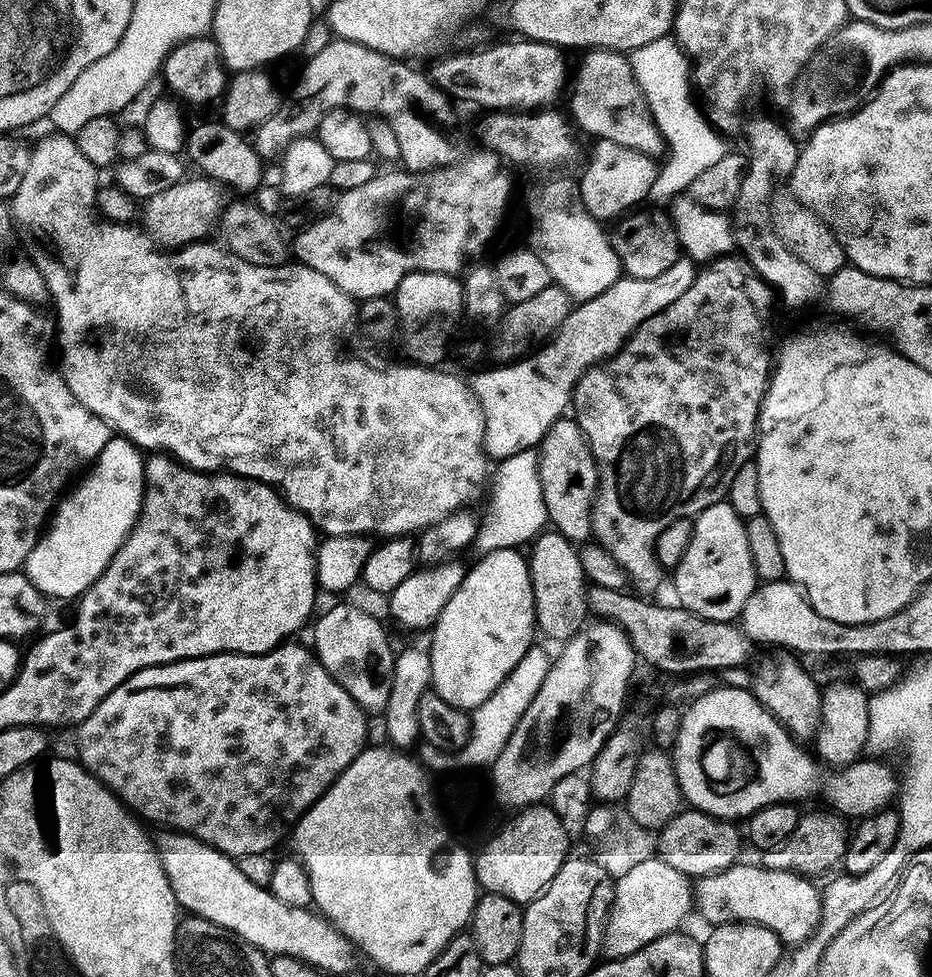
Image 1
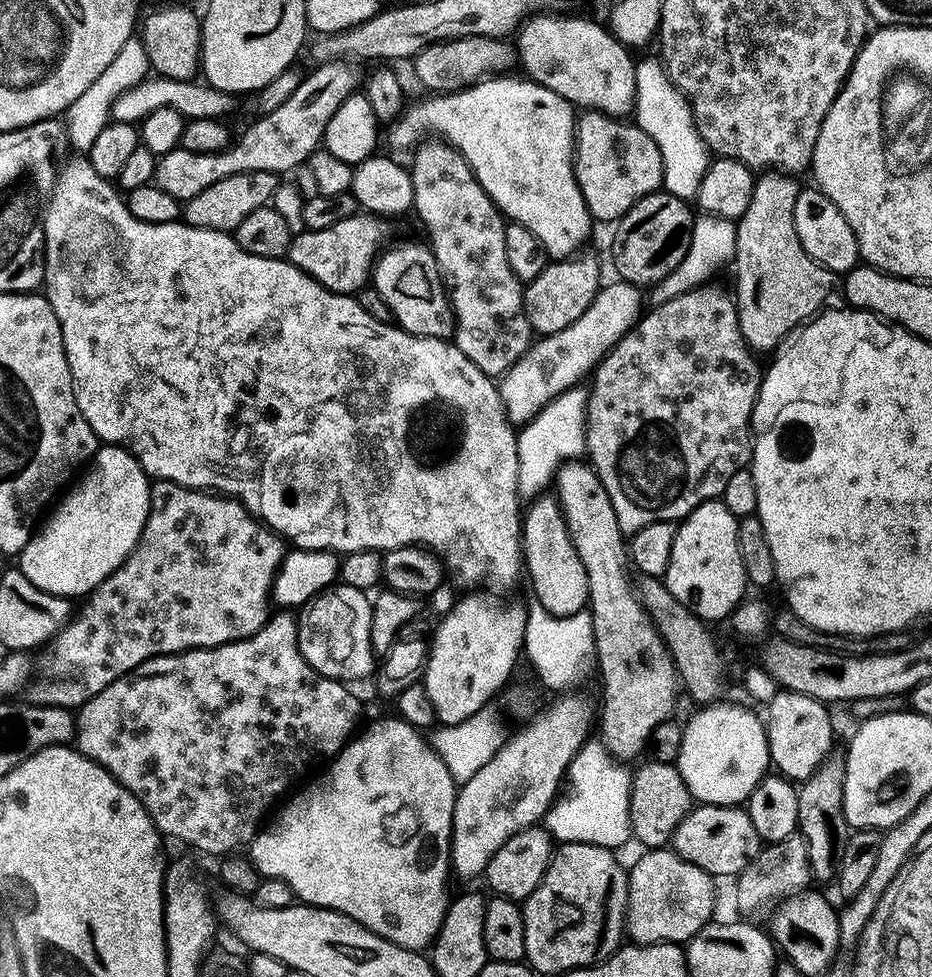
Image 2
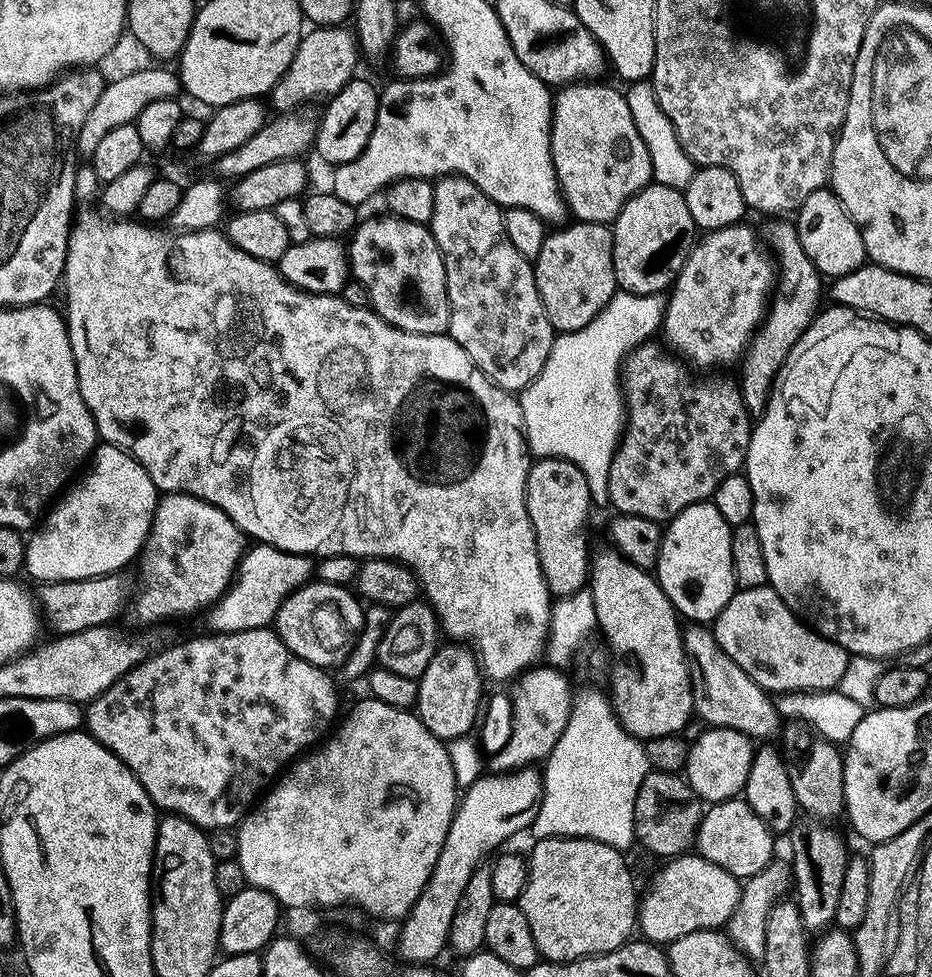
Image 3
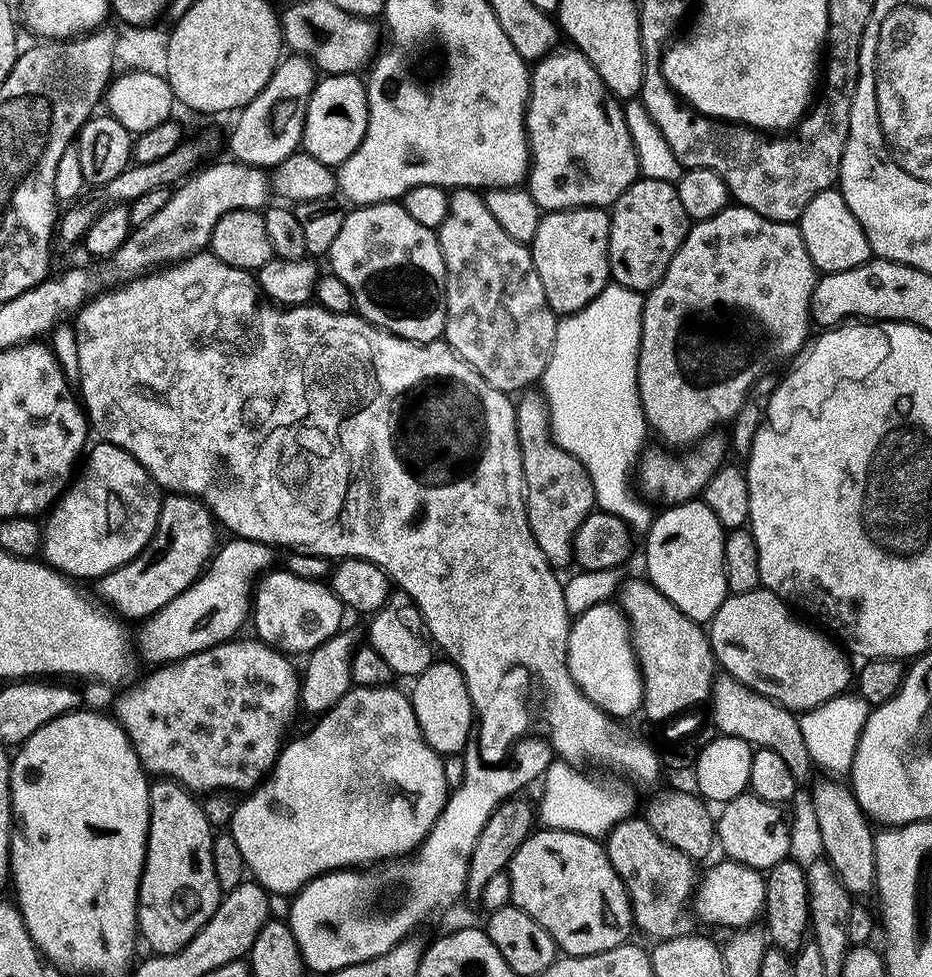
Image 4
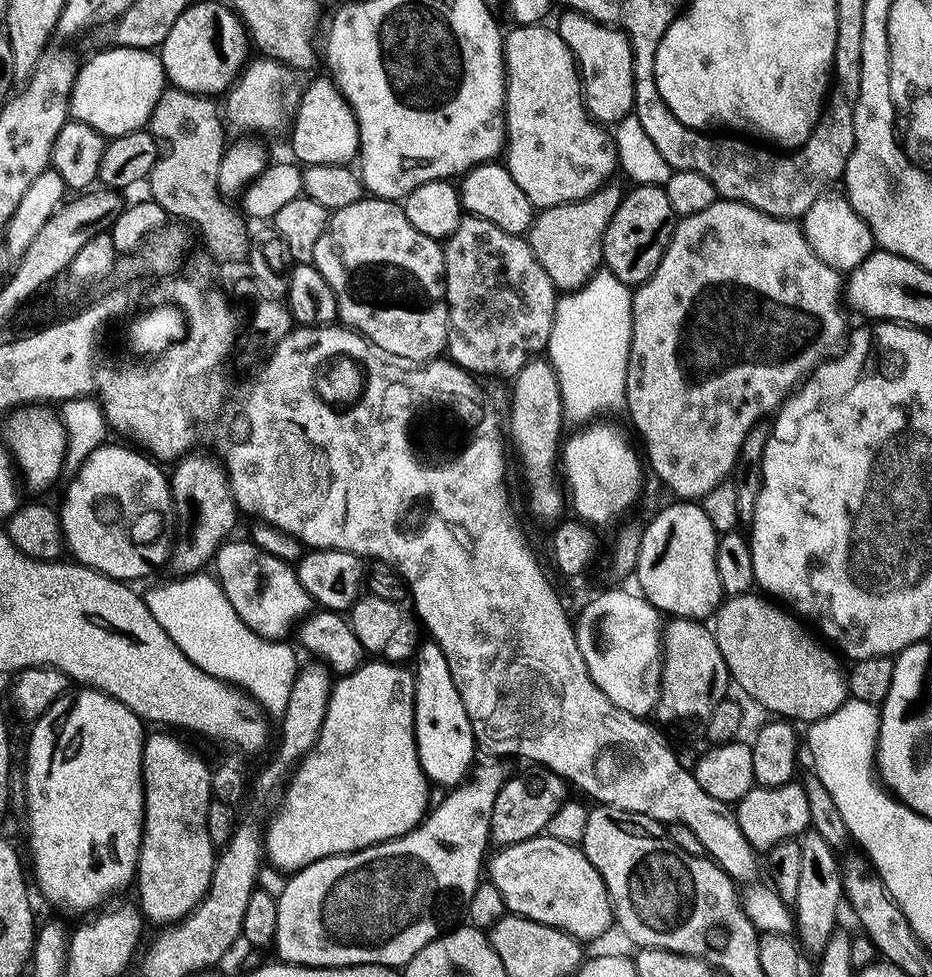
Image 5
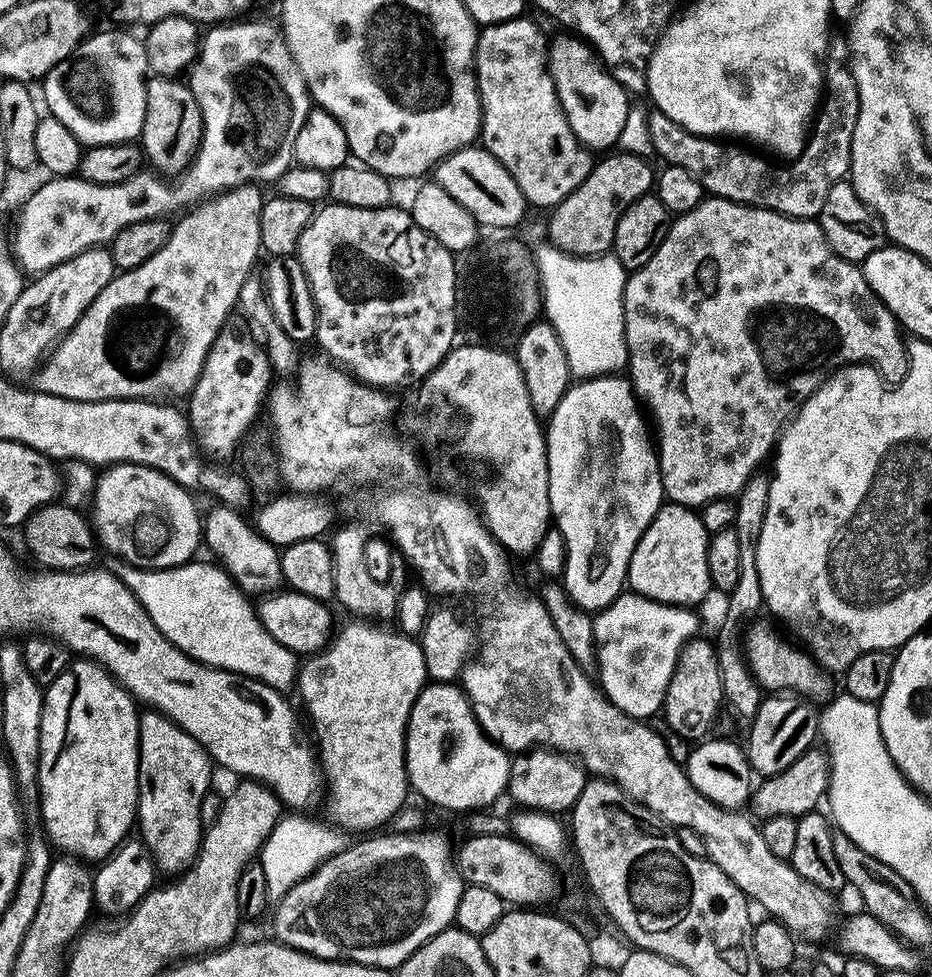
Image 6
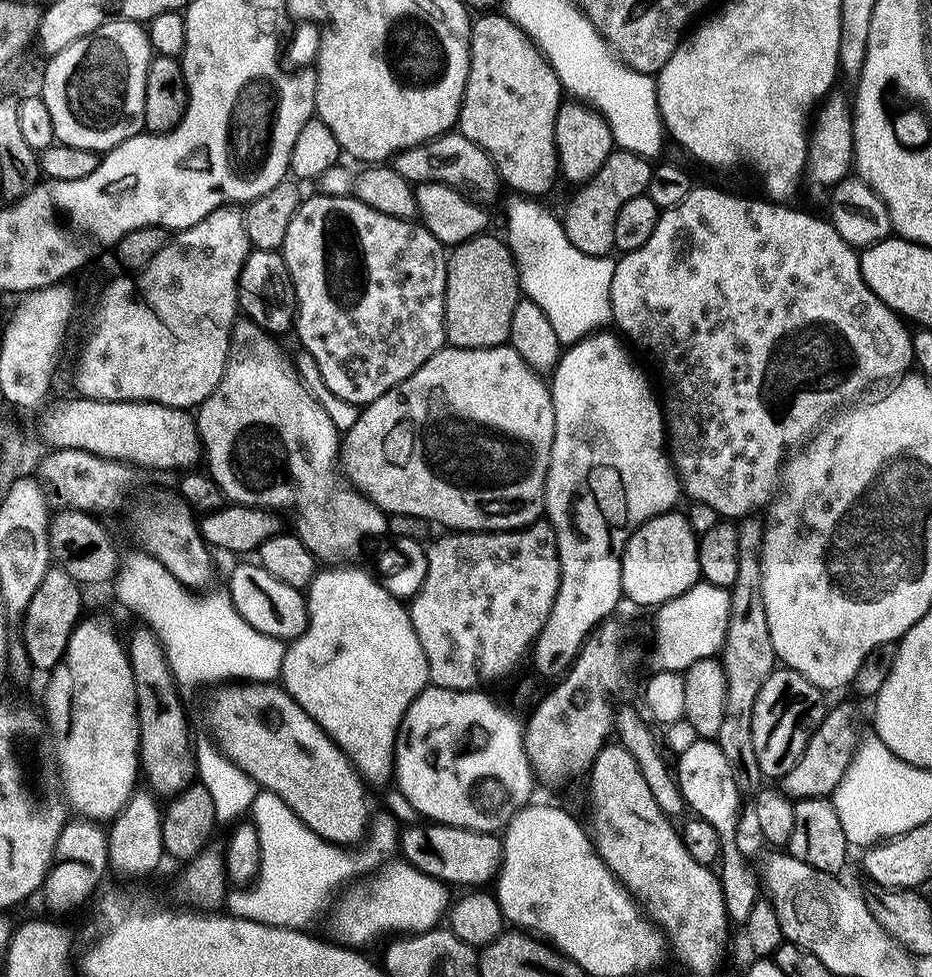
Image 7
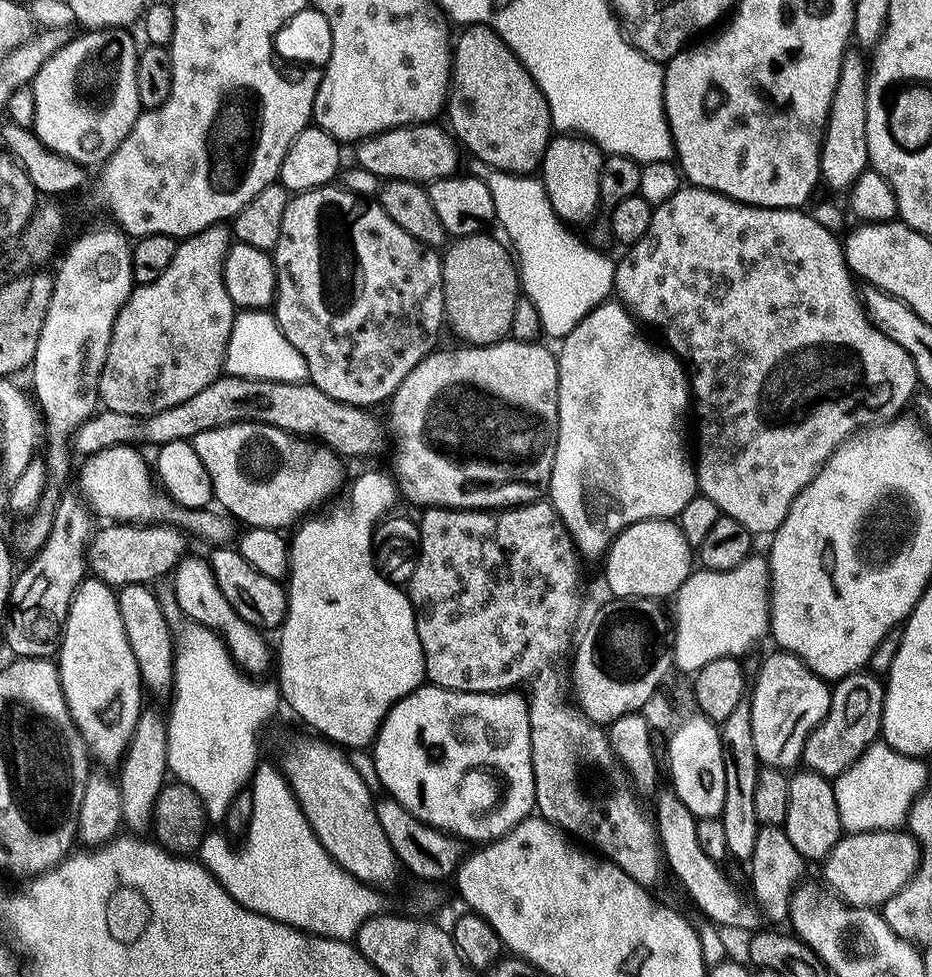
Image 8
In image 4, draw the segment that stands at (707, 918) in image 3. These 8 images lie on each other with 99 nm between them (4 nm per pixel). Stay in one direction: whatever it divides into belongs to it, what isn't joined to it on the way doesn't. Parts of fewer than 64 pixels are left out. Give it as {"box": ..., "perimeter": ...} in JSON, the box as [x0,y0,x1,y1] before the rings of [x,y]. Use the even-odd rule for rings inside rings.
{"box":[690,858,766,930],"perimeter":[[[720,858],[720,861],[699,877],[690,901],[691,911],[708,924],[721,924],[727,930],[743,930],[755,925],[761,919],[766,898],[765,873],[759,868],[751,868],[737,860]]]}

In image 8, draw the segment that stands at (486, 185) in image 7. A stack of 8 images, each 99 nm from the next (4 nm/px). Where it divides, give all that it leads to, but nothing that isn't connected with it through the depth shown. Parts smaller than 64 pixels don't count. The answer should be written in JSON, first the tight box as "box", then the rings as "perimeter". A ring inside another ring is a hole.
{"box":[355,122,461,186],"perimeter":[[[436,122],[403,124],[401,128],[391,128],[373,136],[365,136],[355,145],[355,163],[370,170],[370,174],[379,176],[381,181],[412,180],[416,184],[427,186],[443,176],[455,176],[459,169],[456,167],[460,164],[461,149],[451,131],[443,127],[440,129],[438,125]]]}

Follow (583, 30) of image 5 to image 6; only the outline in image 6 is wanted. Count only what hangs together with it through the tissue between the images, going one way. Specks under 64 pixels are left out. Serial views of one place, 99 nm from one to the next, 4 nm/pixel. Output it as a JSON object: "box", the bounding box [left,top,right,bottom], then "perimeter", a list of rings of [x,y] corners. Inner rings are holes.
{"box":[550,34,629,154],"perimeter":[[[568,34],[565,40],[560,40],[550,48],[550,71],[552,80],[556,83],[558,98],[562,110],[566,114],[566,122],[570,124],[570,130],[574,132],[574,138],[585,148],[596,154],[604,154],[615,149],[620,142],[622,126],[626,126],[629,93],[623,84],[616,79],[611,71],[607,72],[605,61],[594,51],[592,44],[576,34]]]}

